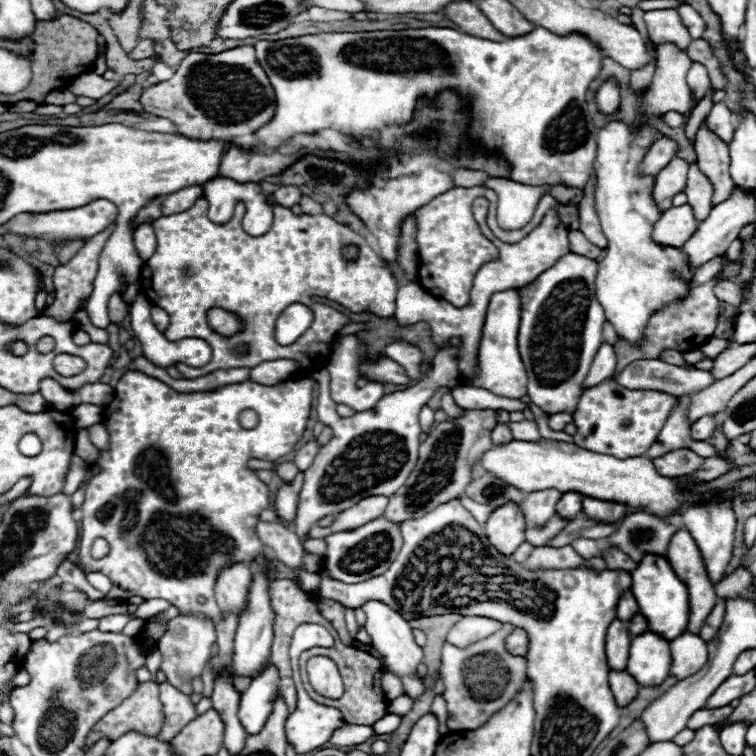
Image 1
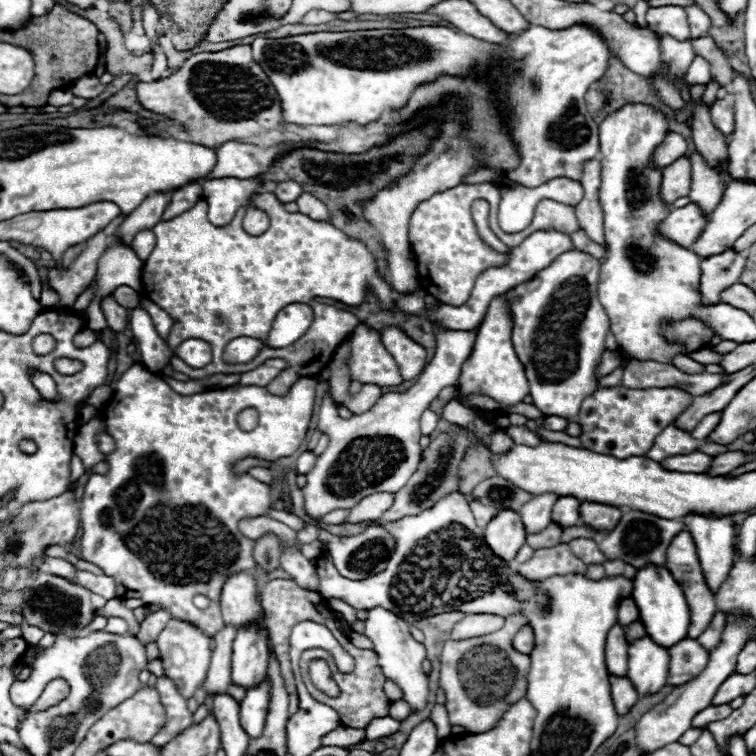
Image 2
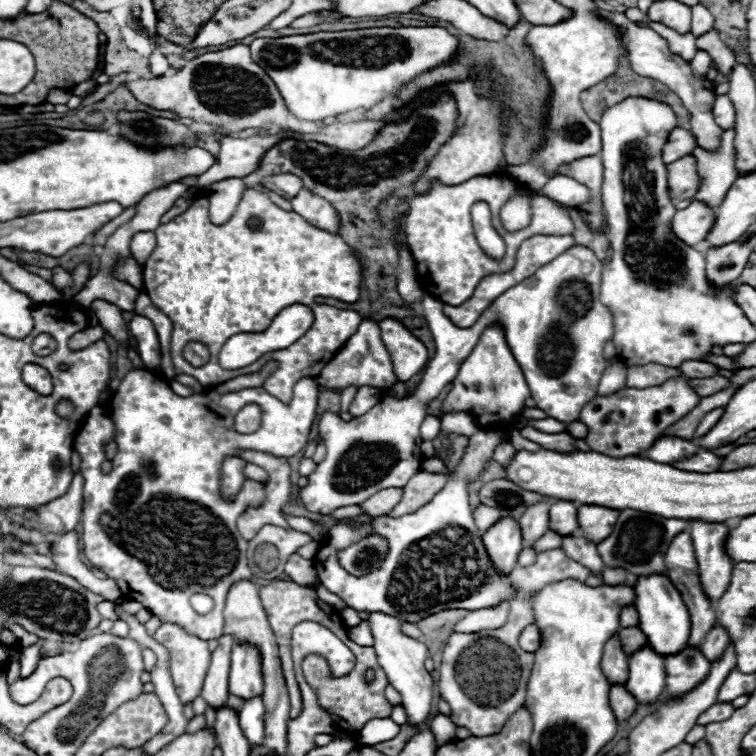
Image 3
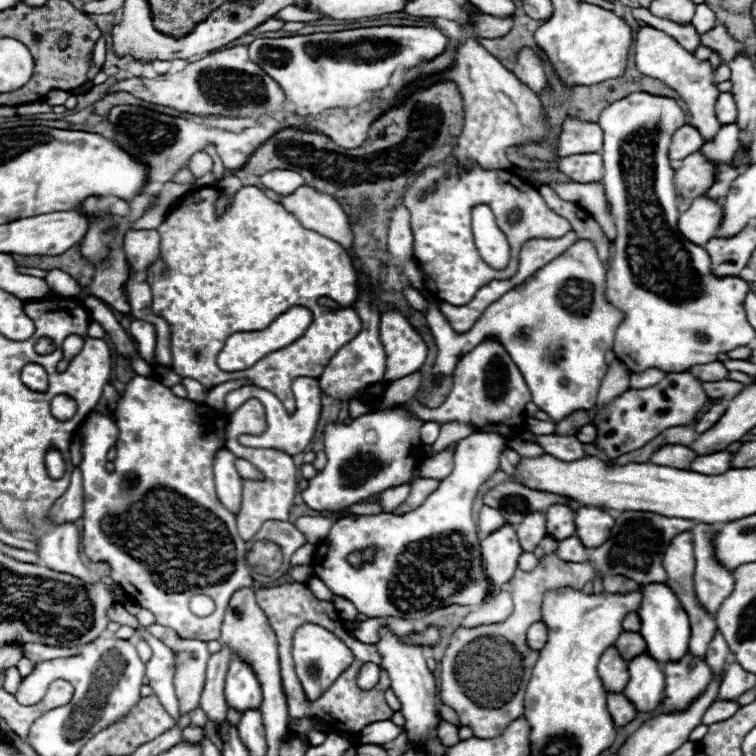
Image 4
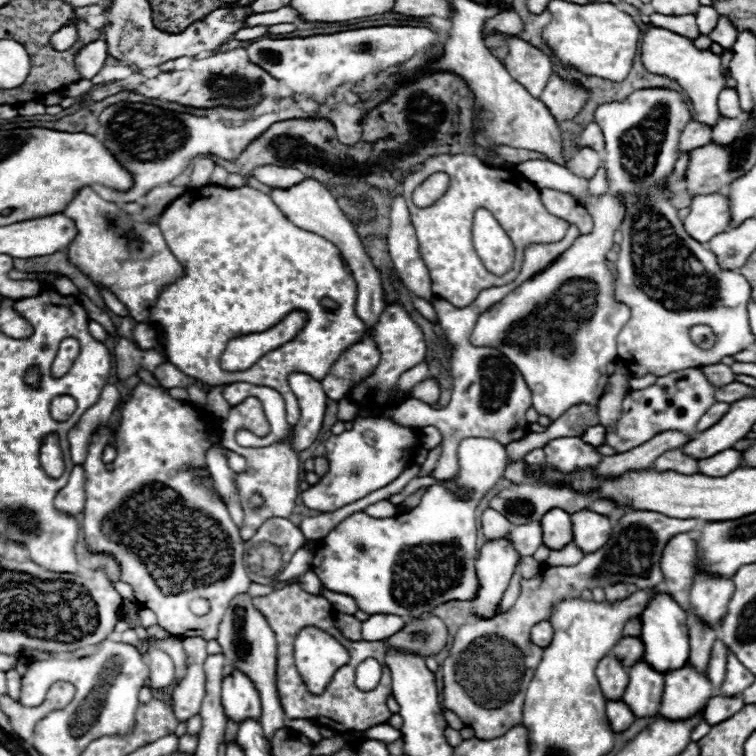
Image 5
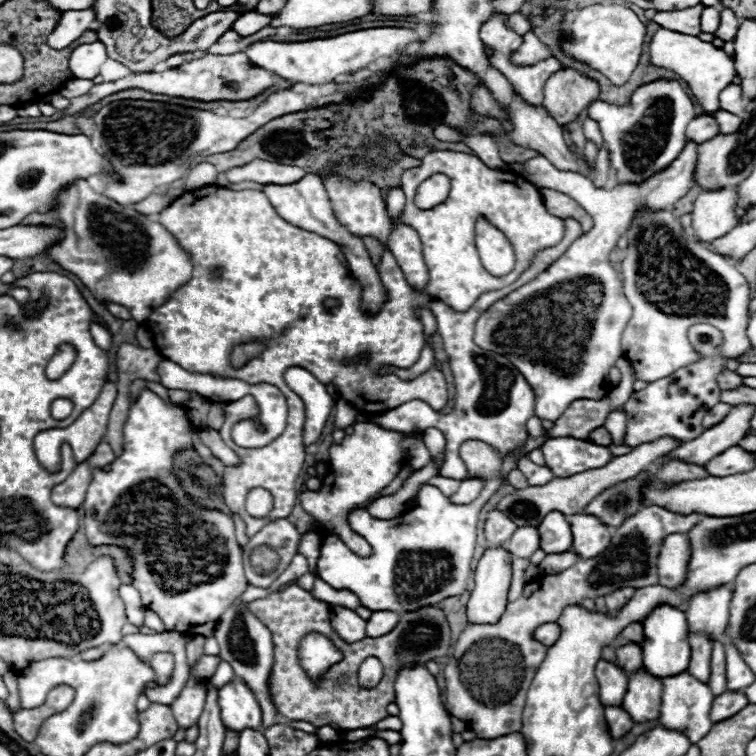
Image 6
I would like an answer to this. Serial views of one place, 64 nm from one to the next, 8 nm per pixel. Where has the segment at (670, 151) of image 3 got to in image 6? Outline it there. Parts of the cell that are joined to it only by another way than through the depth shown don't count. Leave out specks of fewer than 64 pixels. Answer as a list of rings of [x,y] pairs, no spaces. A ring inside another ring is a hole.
[[[700,114],[700,116],[692,118],[692,122],[688,124],[686,136],[688,136],[688,140],[692,140],[696,144],[702,144],[702,142],[710,140],[712,136],[716,136],[718,130],[720,130],[720,126],[718,126],[718,122],[716,122],[714,116]]]

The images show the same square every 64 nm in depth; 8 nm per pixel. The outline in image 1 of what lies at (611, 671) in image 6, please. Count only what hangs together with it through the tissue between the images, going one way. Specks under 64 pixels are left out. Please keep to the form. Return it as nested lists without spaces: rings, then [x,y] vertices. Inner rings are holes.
[[[614,620],[606,632],[606,658],[610,670],[626,670],[630,640],[632,636],[628,636],[626,624],[622,620]]]

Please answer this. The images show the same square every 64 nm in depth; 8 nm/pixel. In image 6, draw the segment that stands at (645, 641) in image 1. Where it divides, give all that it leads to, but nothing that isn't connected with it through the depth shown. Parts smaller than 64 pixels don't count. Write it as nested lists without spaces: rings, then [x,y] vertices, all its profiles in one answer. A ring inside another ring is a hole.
[[[640,670],[636,676],[630,676],[622,706],[630,714],[632,722],[652,722],[660,714],[660,696],[662,680],[656,680],[654,676],[648,676],[644,670]]]

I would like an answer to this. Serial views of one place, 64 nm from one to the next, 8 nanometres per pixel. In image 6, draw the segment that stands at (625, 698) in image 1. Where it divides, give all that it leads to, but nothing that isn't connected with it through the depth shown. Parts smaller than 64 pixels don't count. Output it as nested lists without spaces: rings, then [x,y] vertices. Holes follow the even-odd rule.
[[[608,706],[606,710],[606,720],[608,720],[608,730],[610,730],[610,736],[616,740],[616,738],[622,738],[624,734],[628,734],[634,726],[632,718],[624,712],[624,708],[620,706]]]

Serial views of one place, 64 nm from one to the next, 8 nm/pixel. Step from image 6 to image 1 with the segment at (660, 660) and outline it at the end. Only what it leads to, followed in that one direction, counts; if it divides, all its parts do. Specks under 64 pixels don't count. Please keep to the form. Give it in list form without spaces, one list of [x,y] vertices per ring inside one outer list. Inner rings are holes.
[[[644,556],[638,564],[636,572],[632,572],[632,594],[640,606],[640,612],[648,620],[648,628],[662,636],[664,640],[672,642],[678,638],[688,626],[688,594],[684,584],[676,580],[666,558],[660,556]]]

